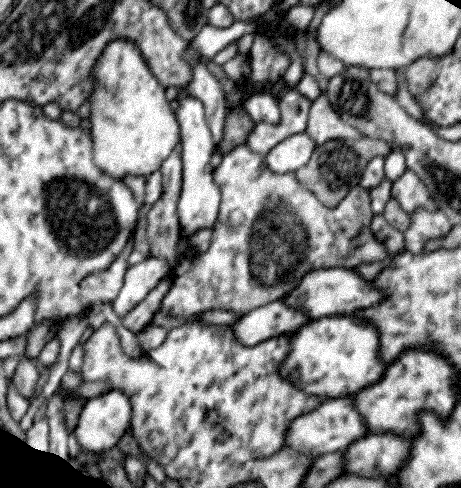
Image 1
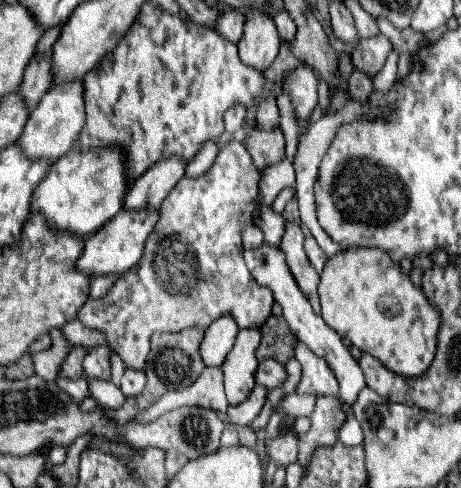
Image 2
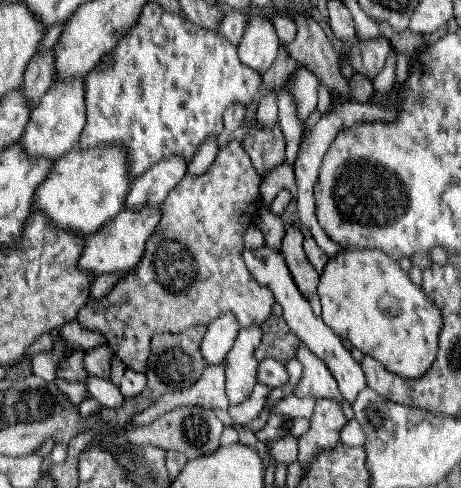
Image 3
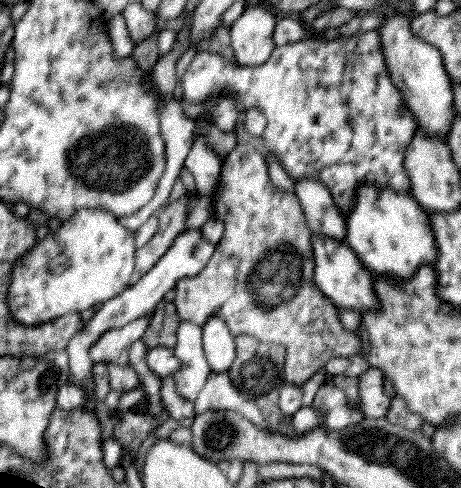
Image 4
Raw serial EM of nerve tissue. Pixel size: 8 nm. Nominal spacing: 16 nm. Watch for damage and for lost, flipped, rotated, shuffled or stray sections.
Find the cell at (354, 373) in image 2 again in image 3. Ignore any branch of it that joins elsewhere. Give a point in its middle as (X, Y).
(268, 267)

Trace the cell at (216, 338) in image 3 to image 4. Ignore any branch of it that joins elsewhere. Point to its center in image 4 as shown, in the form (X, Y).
(217, 345)

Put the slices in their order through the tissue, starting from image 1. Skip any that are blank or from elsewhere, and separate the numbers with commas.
1, 4, 2, 3

